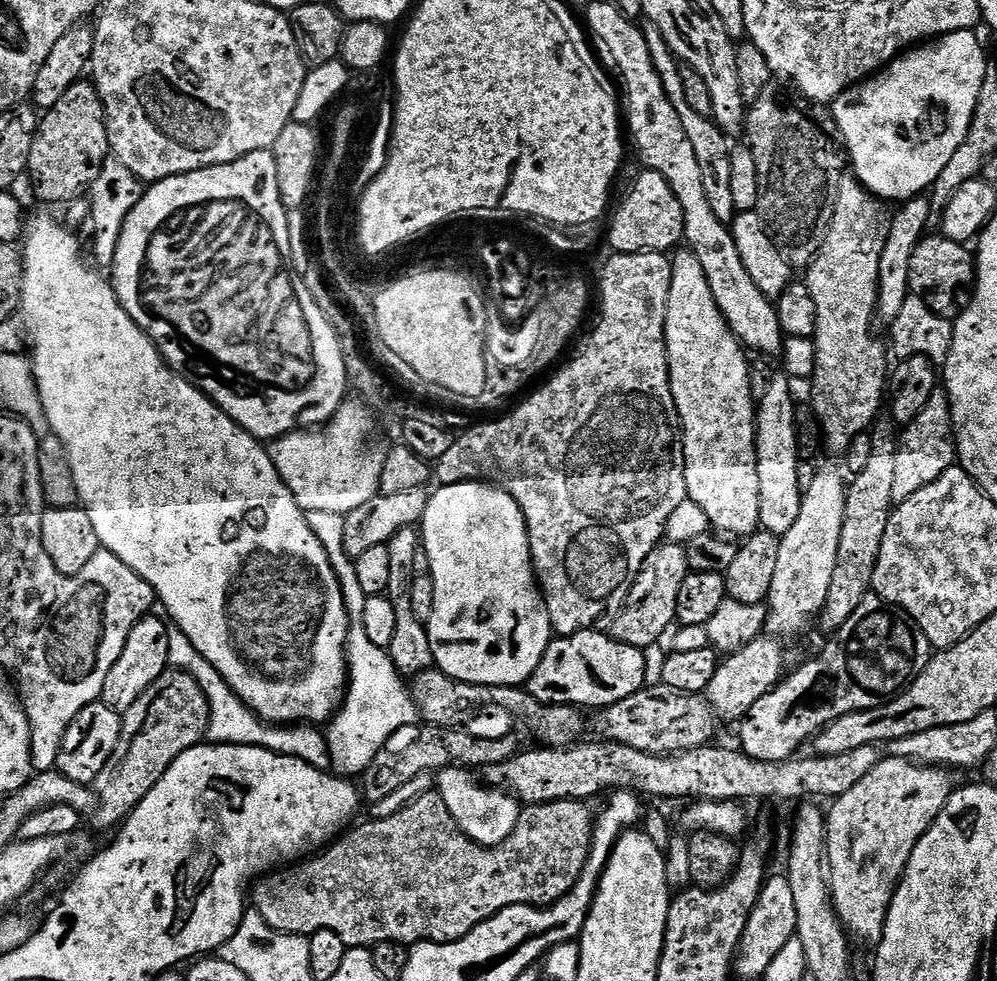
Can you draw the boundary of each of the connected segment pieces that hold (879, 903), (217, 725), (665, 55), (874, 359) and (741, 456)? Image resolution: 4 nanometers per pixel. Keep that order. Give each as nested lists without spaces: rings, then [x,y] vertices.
[[[889,755],[881,759],[880,764],[858,786],[831,801],[832,809],[826,812],[828,886],[832,890],[832,905],[840,916],[840,923],[853,941],[861,940],[871,946],[879,946],[884,941],[888,911],[910,858],[954,791],[954,783],[948,776],[951,775],[939,766]]]
[[[177,631],[172,643],[172,657],[175,667],[194,677],[202,686],[209,703],[212,706],[214,725],[212,736],[218,744],[249,744],[270,750],[279,756],[296,756],[302,762],[321,770],[333,767],[334,754],[328,745],[327,735],[319,727],[305,727],[305,732],[291,732],[288,726],[273,726],[266,720],[261,720],[236,691],[224,680],[222,674],[189,640],[185,632]]]
[[[650,23],[643,25],[646,46],[650,46],[650,58],[654,62],[654,70],[658,78],[662,78],[662,90],[666,90],[666,98],[670,98],[670,106],[678,110],[678,118],[682,118],[682,130],[686,130],[686,138],[690,138],[690,146],[694,146],[694,154],[698,157],[698,167],[702,170],[702,182],[706,189],[706,198],[714,209],[718,222],[731,224],[736,221],[737,211],[734,206],[731,156],[733,145],[728,145],[729,137],[716,125],[715,120],[696,113],[686,99],[686,89],[682,86],[680,73],[681,61],[670,50],[670,46],[662,38],[662,34]]]
[[[855,178],[845,179],[838,190],[838,202],[834,210],[834,218],[828,227],[828,234],[826,242],[822,246],[822,250],[818,253],[811,264],[806,269],[806,283],[810,290],[810,295],[814,297],[814,306],[818,306],[818,326],[816,327],[816,335],[814,337],[816,346],[816,369],[814,370],[810,385],[812,385],[812,396],[816,399],[816,416],[820,419],[820,424],[824,427],[824,440],[828,443],[828,448],[832,452],[840,452],[840,454],[847,453],[851,443],[854,442],[856,436],[867,433],[869,429],[876,423],[878,417],[881,415],[880,407],[885,407],[886,393],[888,390],[888,382],[890,379],[890,352],[878,337],[872,333],[872,323],[877,323],[878,313],[876,310],[876,303],[878,302],[878,268],[882,266],[882,250],[886,250],[886,238],[890,234],[890,226],[892,225],[892,216],[887,212],[885,201],[881,200],[879,196],[872,195],[859,180]]]
[[[680,251],[675,253],[672,260],[672,282],[664,337],[668,343],[668,381],[684,434],[688,499],[702,506],[709,525],[717,533],[728,538],[747,538],[760,528],[760,479],[756,461],[758,404],[754,396],[752,400],[749,353],[730,330],[726,318],[720,313],[718,302],[714,302],[706,270],[702,270],[702,262],[698,262],[693,252]]]

